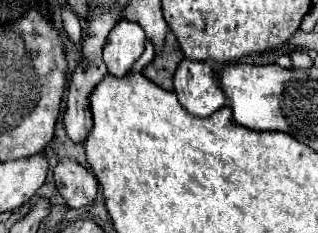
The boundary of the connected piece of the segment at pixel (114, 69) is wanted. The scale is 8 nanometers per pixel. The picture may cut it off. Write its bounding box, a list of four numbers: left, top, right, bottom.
[103,20,147,78]

